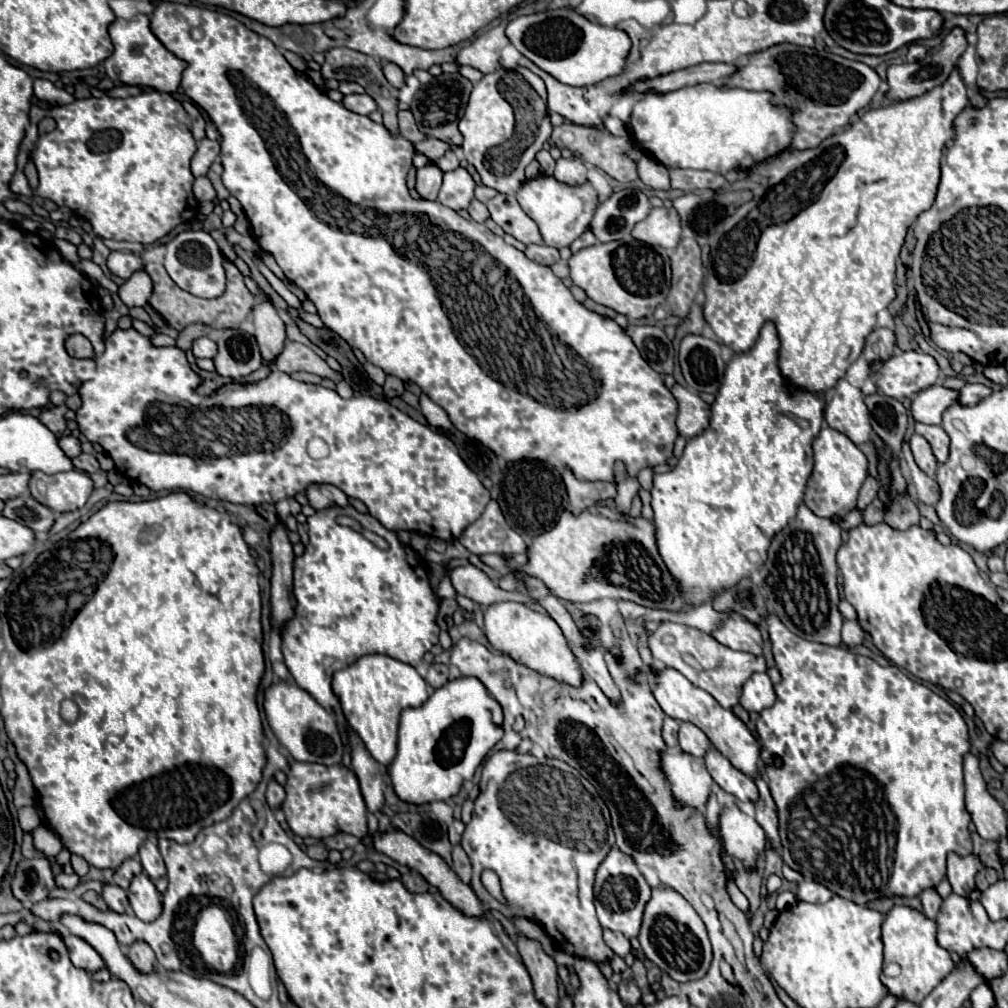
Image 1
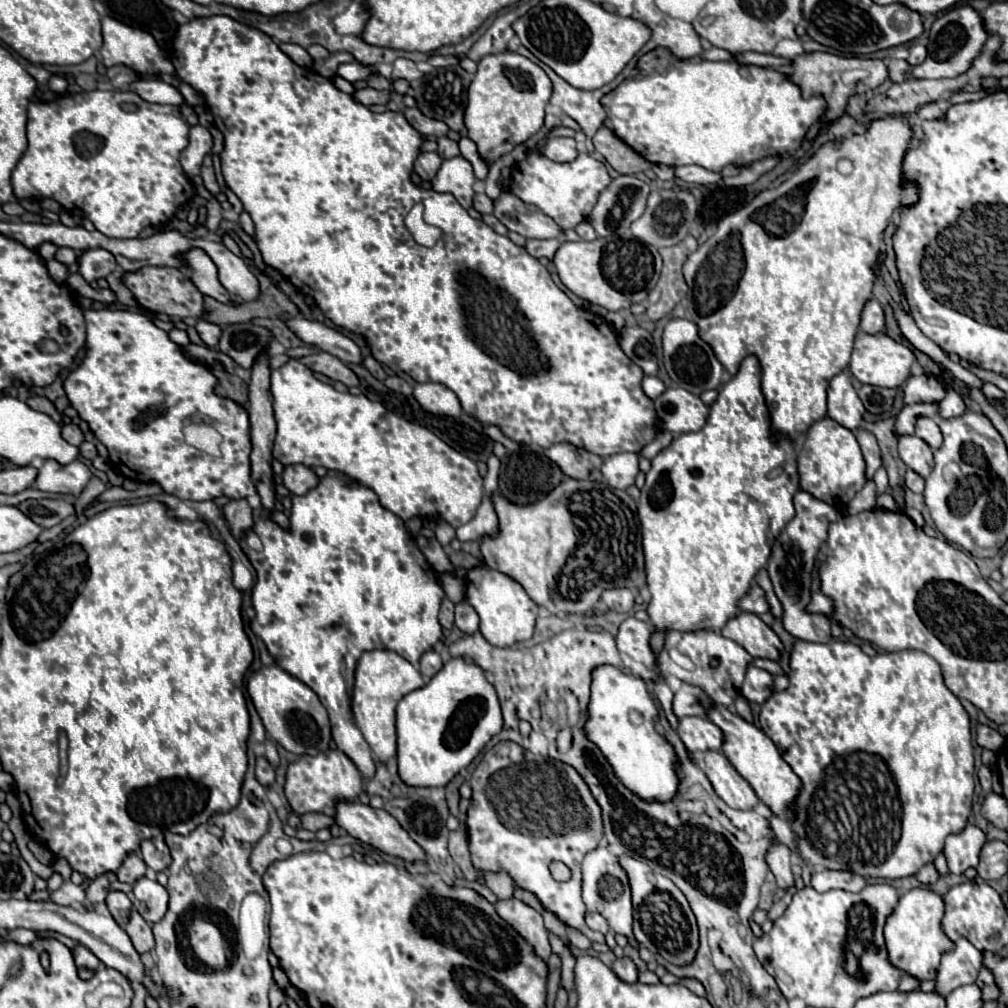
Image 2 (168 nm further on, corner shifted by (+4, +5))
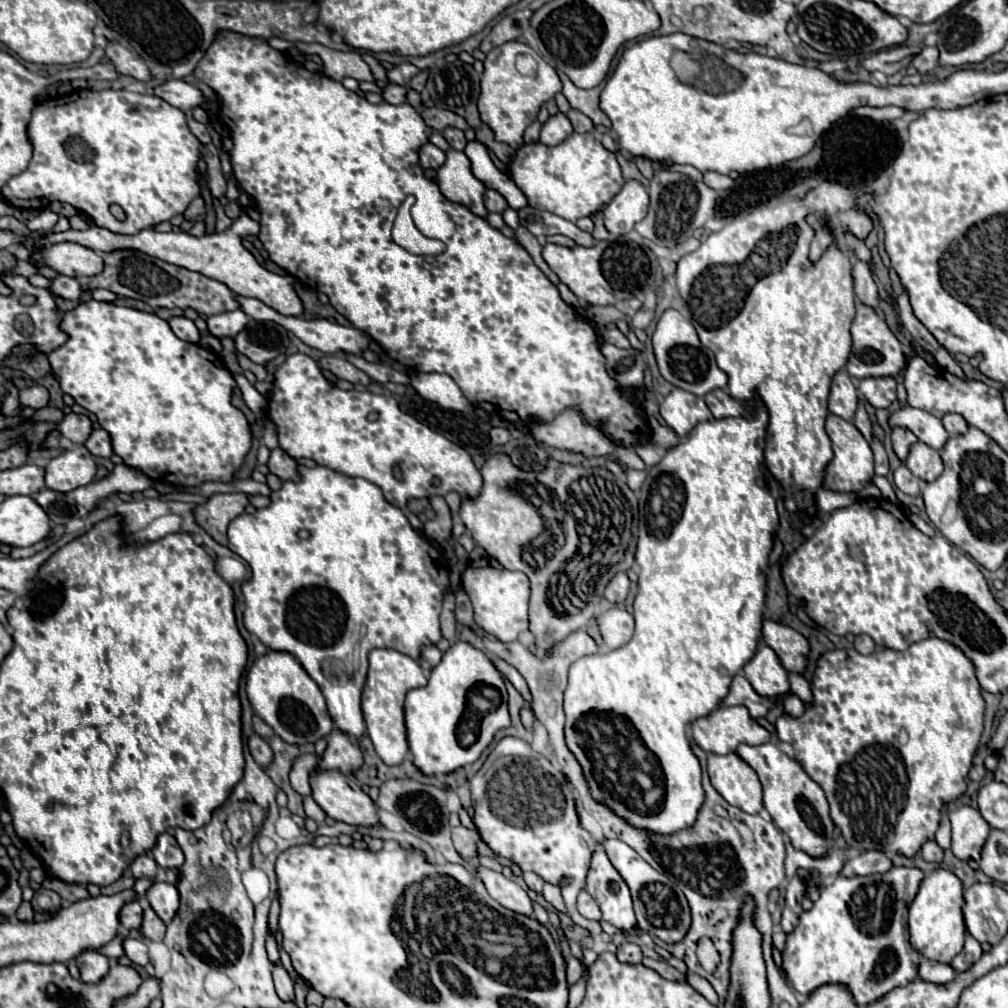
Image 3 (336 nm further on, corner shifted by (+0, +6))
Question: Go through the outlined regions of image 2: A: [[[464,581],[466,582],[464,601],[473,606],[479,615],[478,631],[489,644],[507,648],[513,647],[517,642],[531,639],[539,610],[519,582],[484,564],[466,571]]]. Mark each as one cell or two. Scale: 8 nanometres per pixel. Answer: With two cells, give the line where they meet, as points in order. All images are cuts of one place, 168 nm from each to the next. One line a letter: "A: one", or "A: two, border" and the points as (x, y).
A: one

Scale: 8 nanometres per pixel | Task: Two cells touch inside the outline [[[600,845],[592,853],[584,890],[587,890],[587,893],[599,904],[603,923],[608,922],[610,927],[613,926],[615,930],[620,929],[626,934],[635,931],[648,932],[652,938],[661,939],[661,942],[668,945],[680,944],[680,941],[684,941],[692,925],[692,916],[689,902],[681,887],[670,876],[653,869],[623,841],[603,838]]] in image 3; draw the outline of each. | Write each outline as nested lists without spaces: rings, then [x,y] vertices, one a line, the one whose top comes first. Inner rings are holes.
[[[603,838],[600,845],[630,889],[638,924],[637,931],[648,932],[652,938],[661,939],[661,942],[668,945],[680,944],[680,941],[684,941],[692,925],[692,916],[689,902],[681,887],[670,876],[653,869],[623,841]]]
[[[601,846],[597,847],[597,849],[594,849],[594,853],[592,853],[584,890],[587,890],[587,893],[589,893],[589,895],[591,895],[591,897],[593,897],[593,899],[595,899],[595,901],[597,901],[599,904],[603,923],[608,922],[610,927],[613,926],[615,930],[620,929],[621,931],[626,932],[626,934],[632,934],[637,931],[638,924],[634,913],[634,906],[632,897],[630,895],[630,889],[627,883],[625,883],[625,880],[623,880],[623,877],[621,877],[619,874],[619,871],[613,867],[613,864],[611,861],[609,861],[609,857],[606,851]]]

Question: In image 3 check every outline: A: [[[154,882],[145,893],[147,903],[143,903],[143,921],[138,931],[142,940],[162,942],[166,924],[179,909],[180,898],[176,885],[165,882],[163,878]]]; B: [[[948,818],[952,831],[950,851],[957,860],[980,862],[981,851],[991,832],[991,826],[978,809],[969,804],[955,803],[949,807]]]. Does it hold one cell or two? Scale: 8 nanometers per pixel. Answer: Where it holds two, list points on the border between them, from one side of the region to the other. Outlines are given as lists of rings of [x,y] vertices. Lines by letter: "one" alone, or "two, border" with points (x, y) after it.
A: two, border (148, 903), (154, 913), (165, 924)
B: one

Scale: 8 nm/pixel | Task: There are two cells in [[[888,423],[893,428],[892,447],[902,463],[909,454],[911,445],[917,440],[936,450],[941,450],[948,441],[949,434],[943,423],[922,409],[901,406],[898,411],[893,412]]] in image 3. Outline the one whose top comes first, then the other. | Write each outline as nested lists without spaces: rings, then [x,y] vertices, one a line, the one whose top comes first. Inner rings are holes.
[[[901,406],[901,408],[893,412],[888,419],[888,423],[892,428],[903,427],[909,429],[918,441],[933,447],[933,449],[941,450],[948,441],[949,434],[943,423],[937,417],[911,406]]]
[[[895,427],[892,430],[891,441],[893,444],[893,449],[897,457],[901,459],[902,463],[909,454],[911,445],[917,442],[917,436],[909,430],[903,427]]]

